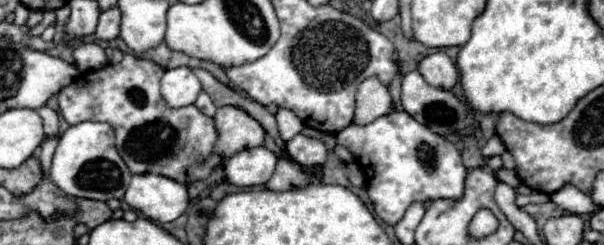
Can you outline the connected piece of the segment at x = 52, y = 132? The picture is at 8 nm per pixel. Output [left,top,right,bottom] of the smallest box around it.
[38,106,60,138]

